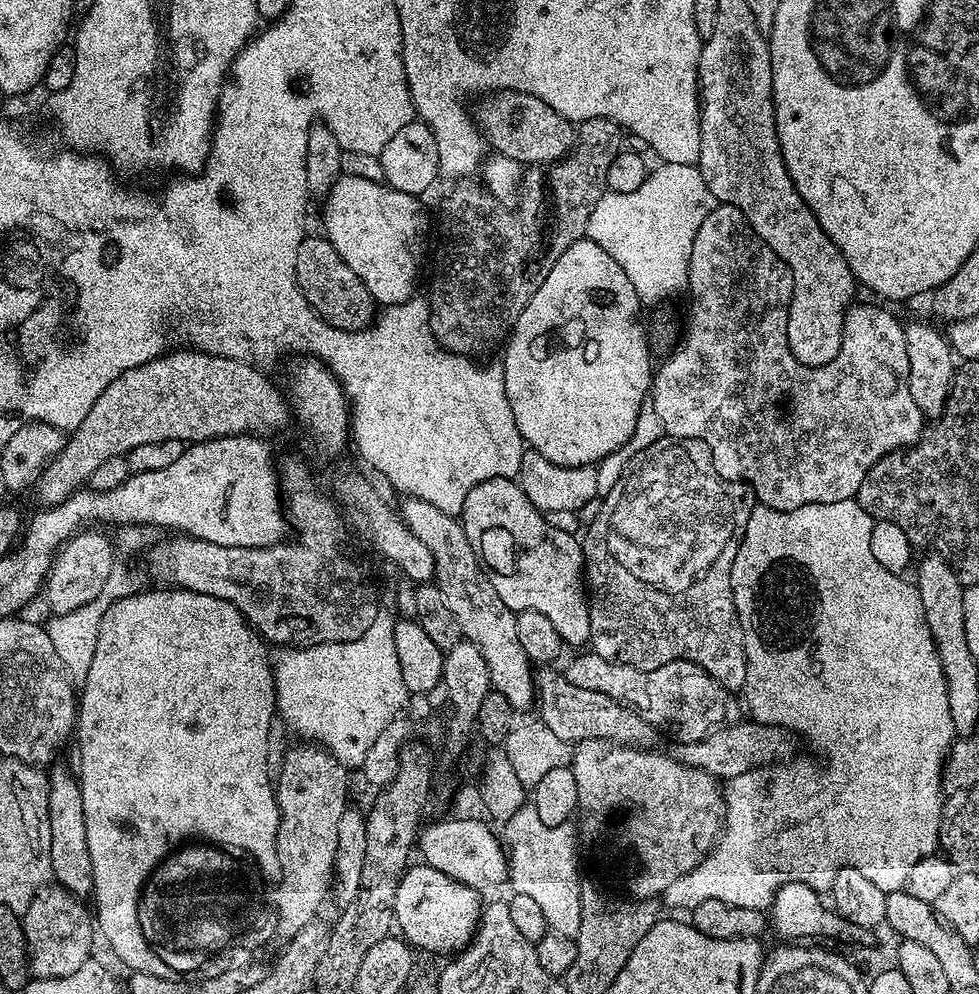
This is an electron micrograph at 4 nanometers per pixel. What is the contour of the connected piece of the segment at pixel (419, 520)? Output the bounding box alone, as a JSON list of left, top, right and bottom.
[398,498,526,693]

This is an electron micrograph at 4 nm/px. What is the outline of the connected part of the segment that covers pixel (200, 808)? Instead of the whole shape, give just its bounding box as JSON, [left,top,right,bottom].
[74,586,280,978]

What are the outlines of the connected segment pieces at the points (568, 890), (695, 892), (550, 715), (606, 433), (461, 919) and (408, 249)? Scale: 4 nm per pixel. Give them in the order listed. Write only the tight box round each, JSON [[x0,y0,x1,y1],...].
[[507,827,582,938],[662,498,957,912],[536,666,654,746],[502,240,654,466],[392,862,481,953],[323,175,428,305]]

